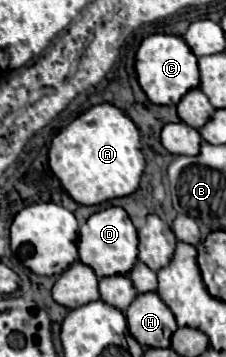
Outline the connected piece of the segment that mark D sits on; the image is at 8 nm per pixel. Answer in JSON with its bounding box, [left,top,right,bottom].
[78,206,138,278]

